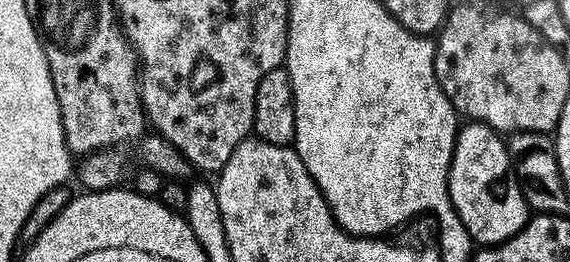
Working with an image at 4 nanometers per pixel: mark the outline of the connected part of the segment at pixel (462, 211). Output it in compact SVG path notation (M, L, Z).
M467 122L454 138L454 152L450 158L450 200L454 212L464 221L471 240L478 245L497 245L505 243L516 233L520 233L528 222L526 198L518 187L518 176L512 170L512 159L502 144L503 136L485 123Z

